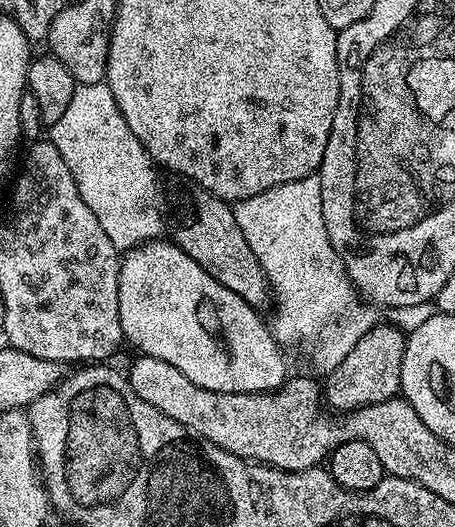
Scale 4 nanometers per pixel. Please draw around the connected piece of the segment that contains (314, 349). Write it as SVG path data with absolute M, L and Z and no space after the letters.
M320 175L271 186L271 190L255 194L255 198L236 201L232 209L251 254L263 268L275 304L277 300L276 331L293 340L305 336L312 371L318 377L328 377L351 354L355 342L378 323L379 316L376 307L363 302L345 272L344 259L331 246L327 222L323 222Z

